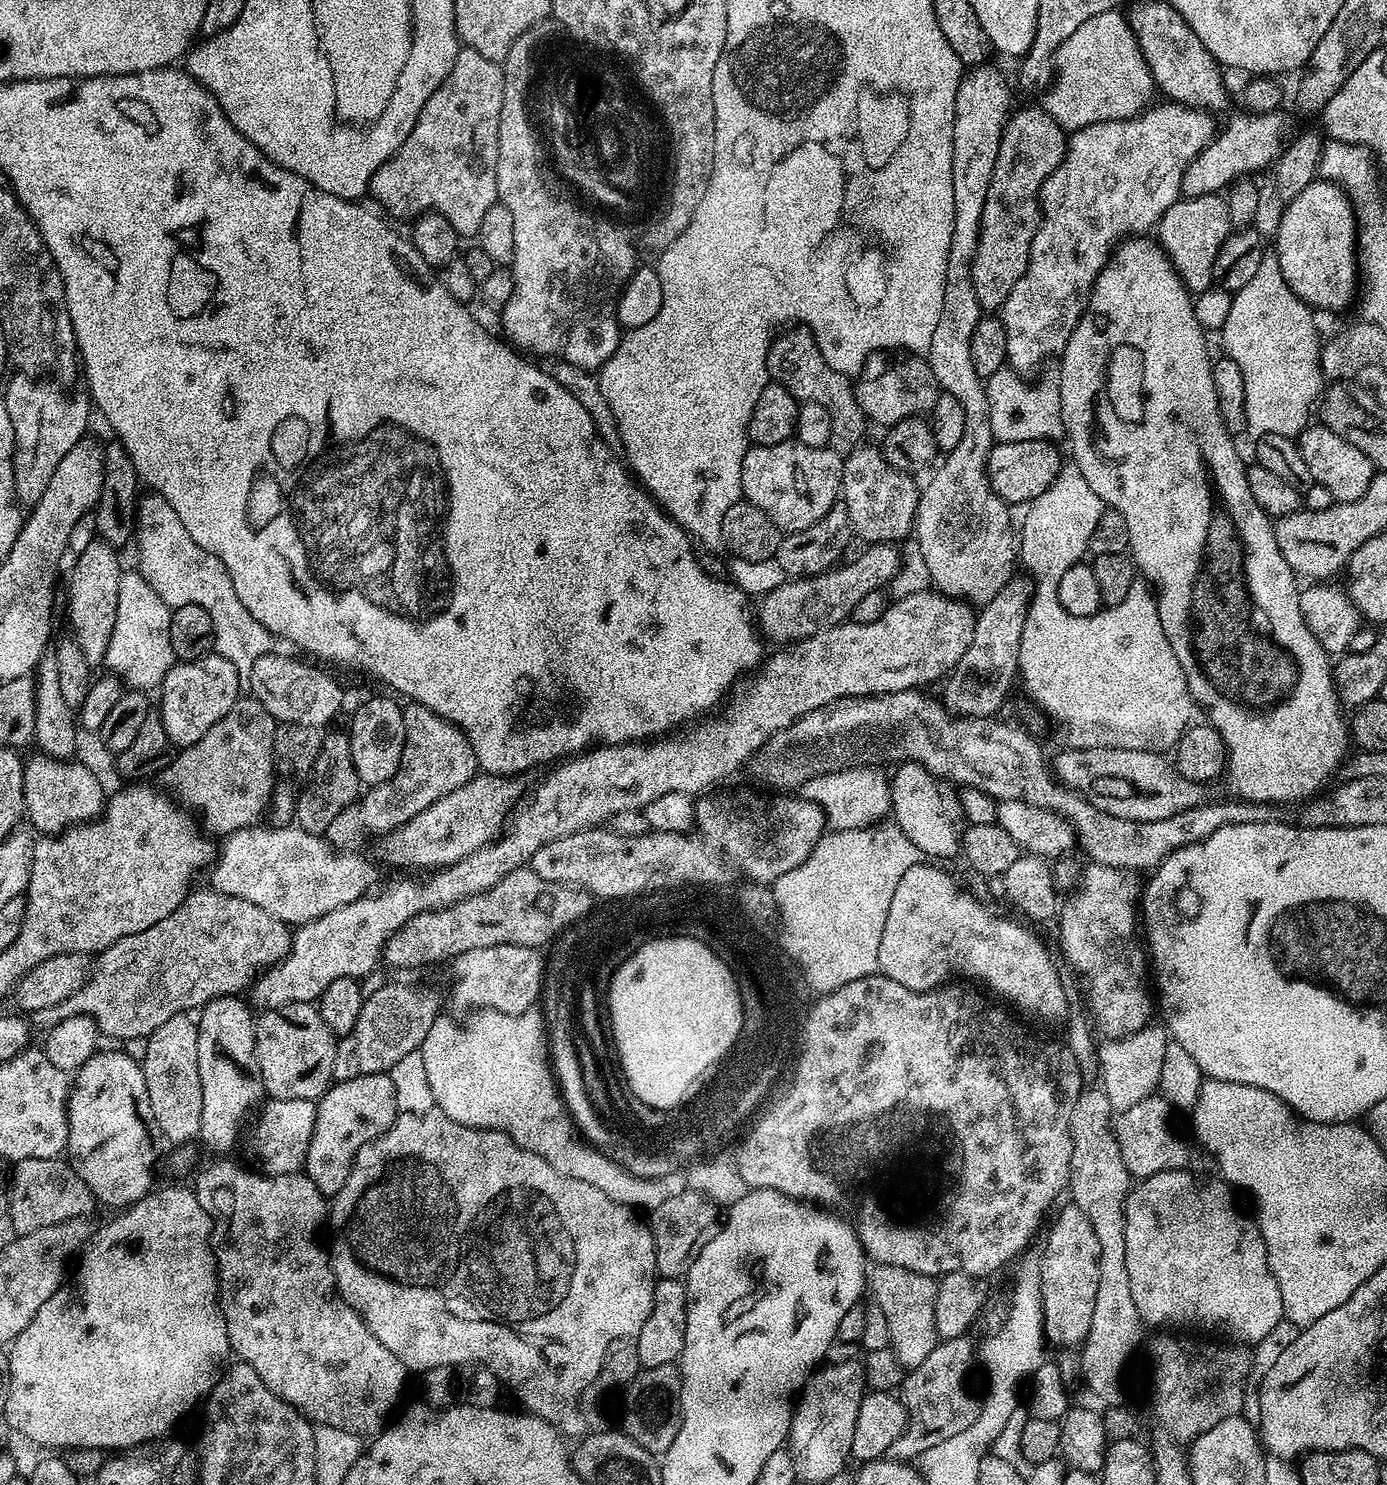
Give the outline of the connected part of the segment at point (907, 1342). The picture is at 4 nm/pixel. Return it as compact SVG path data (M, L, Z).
M876 1264L873 1269L872 1280L870 1276L871 1299L886 1316L886 1327L890 1330L888 1347L892 1349L901 1368L911 1370L922 1366L923 1360L938 1342L934 1326L937 1281L926 1274L918 1274L893 1264Z

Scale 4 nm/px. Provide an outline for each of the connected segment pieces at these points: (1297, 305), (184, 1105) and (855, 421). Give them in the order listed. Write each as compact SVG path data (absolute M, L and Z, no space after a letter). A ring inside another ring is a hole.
M1265 251L1262 263L1259 264L1254 278L1242 286L1232 296L1232 306L1229 316L1225 320L1222 329L1224 336L1223 351L1234 362L1238 362L1238 370L1242 370L1242 382L1246 382L1246 414L1250 414L1250 421L1260 420L1258 424L1264 424L1274 414L1274 408L1280 402L1280 430L1283 436L1299 437L1310 420L1310 413L1306 411L1306 402L1315 405L1322 392L1322 373L1320 361L1322 359L1322 337L1316 333L1316 324L1312 321L1313 309L1304 301L1298 299L1284 278L1282 278L1282 266L1278 266L1278 258L1275 251ZM1294 406L1294 414L1290 408Z
M181 1014L151 1029L147 1037L148 1049L142 1056L146 1084L150 1090L150 1104L158 1118L161 1137L169 1145L184 1146L200 1135L202 1122L202 1078L198 1064L198 1034L200 1029L191 1015Z
M792 326L784 331L788 330L789 332L782 333L780 337L777 335L768 345L766 366L769 377L786 390L790 390L790 394L795 396L797 401L806 404L818 402L818 406L823 406L826 414L830 414L832 431L837 437L854 440L852 442L863 441L866 417L856 401L853 381L842 375L834 366L830 366L826 358L822 358L822 350L818 350L818 342L811 328Z

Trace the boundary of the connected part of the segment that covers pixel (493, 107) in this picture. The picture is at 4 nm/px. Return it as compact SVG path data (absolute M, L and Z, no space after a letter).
M461 47L456 53L456 63L450 74L430 94L422 114L412 131L405 136L398 150L372 176L370 196L373 196L393 221L415 221L426 212L437 212L450 226L454 226L457 237L475 238L478 226L486 210L498 202L496 194L496 167L498 166L498 118L502 114L502 86L504 69L490 58L482 58L478 50Z

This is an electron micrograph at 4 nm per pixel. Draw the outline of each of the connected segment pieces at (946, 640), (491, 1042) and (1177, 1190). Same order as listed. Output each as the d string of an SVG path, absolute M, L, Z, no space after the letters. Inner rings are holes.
M935 590L911 593L909 596L893 599L882 614L882 618L878 618L878 622L834 624L785 647L788 648L785 652L774 653L769 660L767 657L751 677L752 685L745 692L737 691L731 697L732 705L725 710L724 716L718 717L717 720L705 719L700 722L705 724L697 723L692 726L697 728L689 727L687 729L689 732L685 736L672 734L667 738L653 739L651 742L596 746L561 763L564 765L550 773L537 786L536 793L528 801L525 799L511 813L512 825L509 826L508 833L504 832L499 838L462 858L456 864L437 871L436 880L428 880L425 884L415 884L412 880L396 880L393 884L386 885L381 892L373 891L371 894L365 894L362 898L322 918L299 925L292 936L292 946L288 950L288 955L275 968L267 969L251 985L250 993L252 992L253 1000L251 1003L257 1009L260 1007L260 1010L275 1010L291 1003L316 1002L326 990L326 986L330 986L330 982L338 982L338 978L365 978L364 976L370 975L375 970L376 963L378 965L381 963L386 941L419 912L443 908L451 905L453 901L465 900L468 896L485 892L506 874L510 874L516 868L525 867L531 861L532 855L546 842L554 842L563 836L582 832L585 828L603 825L622 811L641 811L650 802L662 798L662 794L686 794L695 797L703 793L708 790L703 788L734 775L747 760L749 763L755 757L756 751L770 737L778 734L780 730L786 730L798 717L810 714L830 702L847 696L883 696L889 692L907 692L924 686L920 684L932 684L935 680L943 681L966 654L967 647L974 638L976 619L973 609L965 601L953 600L951 596L945 596ZM444 884L452 884L452 896Z
M481 1008L469 1022L468 1028L455 1028L447 1024L444 1018L437 1019L436 1025L426 1034L420 1047L422 1063L426 1065L426 1079L430 1082L430 1090L436 1099L435 1107L446 1114L454 1122L467 1128L492 1128L496 1132L505 1132L511 1140L518 1142L526 1150L538 1154L554 1170L566 1174L570 1178L578 1178L582 1182L590 1182L619 1204L626 1204L633 1210L651 1210L662 1206L670 1195L663 1179L654 1177L636 1177L617 1164L611 1155L605 1154L582 1138L573 1123L556 1077L550 1063L549 1033L546 1031L546 1020L536 1010L511 1016L505 1012L495 1012L492 1008Z
M1191 1171L1159 1172L1153 1176L1145 1176L1140 1184L1131 1189L1128 1201L1124 1204L1124 1229L1126 1230L1126 1274L1130 1278L1130 1294L1134 1298L1134 1306L1138 1306L1138 1314L1145 1325L1153 1324L1156 1330L1176 1330L1172 1328L1221 1328L1228 1336L1233 1336L1240 1346L1258 1346L1274 1326L1284 1319L1282 1306L1282 1290L1278 1290L1278 1282L1268 1265L1266 1242L1260 1233L1259 1223L1242 1209L1236 1208L1236 1200L1232 1197L1233 1189L1223 1179L1199 1180L1191 1176Z

